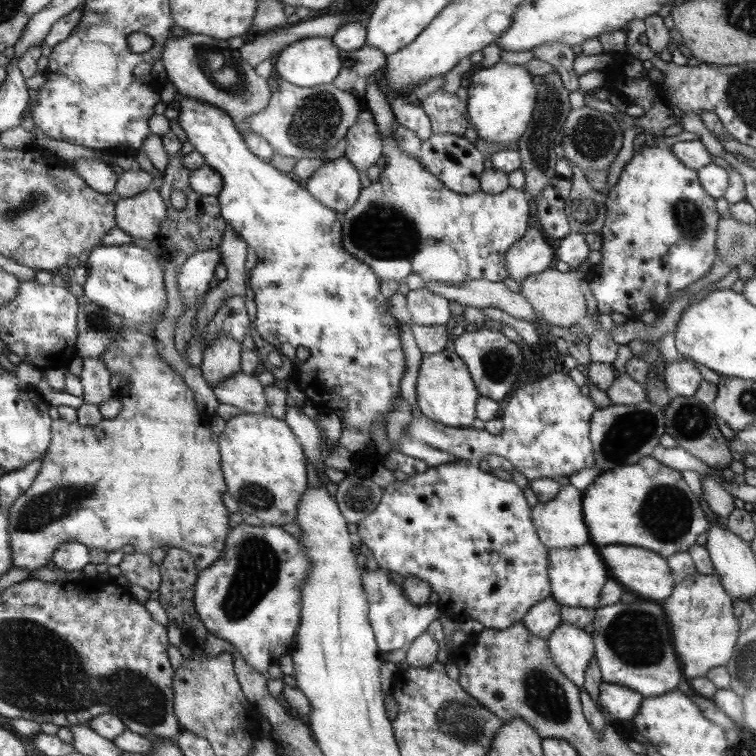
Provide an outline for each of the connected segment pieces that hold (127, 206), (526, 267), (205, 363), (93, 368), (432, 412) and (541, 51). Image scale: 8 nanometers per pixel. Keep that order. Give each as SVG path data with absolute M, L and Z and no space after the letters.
M157 186L132 197L120 198L115 203L118 229L133 239L157 238L160 223L166 215L166 206Z
M532 222L529 232L509 247L504 256L509 278L521 282L527 276L536 275L551 266L553 252L539 232L538 226Z
M217 335L217 339L203 349L202 362L198 367L211 390L229 375L240 372L241 351L240 343L227 335Z
M83 358L79 382L82 386L82 401L99 406L113 397L109 386L109 369L98 358Z
M443 349L433 354L423 354L416 378L416 396L419 412L429 420L451 428L467 428L475 420L473 406L477 404L475 388L466 364L455 354Z
M543 42L541 46L531 48L533 59L550 64L561 78L563 87L569 92L579 90L578 77L573 72L574 57L571 56L570 46L563 42Z

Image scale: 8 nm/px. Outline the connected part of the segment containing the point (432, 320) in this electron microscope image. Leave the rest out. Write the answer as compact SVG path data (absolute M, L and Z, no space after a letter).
M425 288L409 290L405 298L412 324L441 326L451 318L448 300Z

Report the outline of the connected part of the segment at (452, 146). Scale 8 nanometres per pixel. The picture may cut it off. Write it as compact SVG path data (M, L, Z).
M431 133L427 139L421 141L419 160L427 172L437 177L446 189L456 193L468 195L479 191L481 173L483 173L484 156L473 143L465 137L451 133Z

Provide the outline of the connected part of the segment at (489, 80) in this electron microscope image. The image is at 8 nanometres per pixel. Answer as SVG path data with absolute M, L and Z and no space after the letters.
M501 60L497 61L493 66L478 70L471 76L469 87L467 90L469 124L475 130L479 139L491 144L509 144L515 142L525 132L529 120L531 120L531 112L536 98L536 89L531 84L529 78L529 70L524 65L507 64Z

